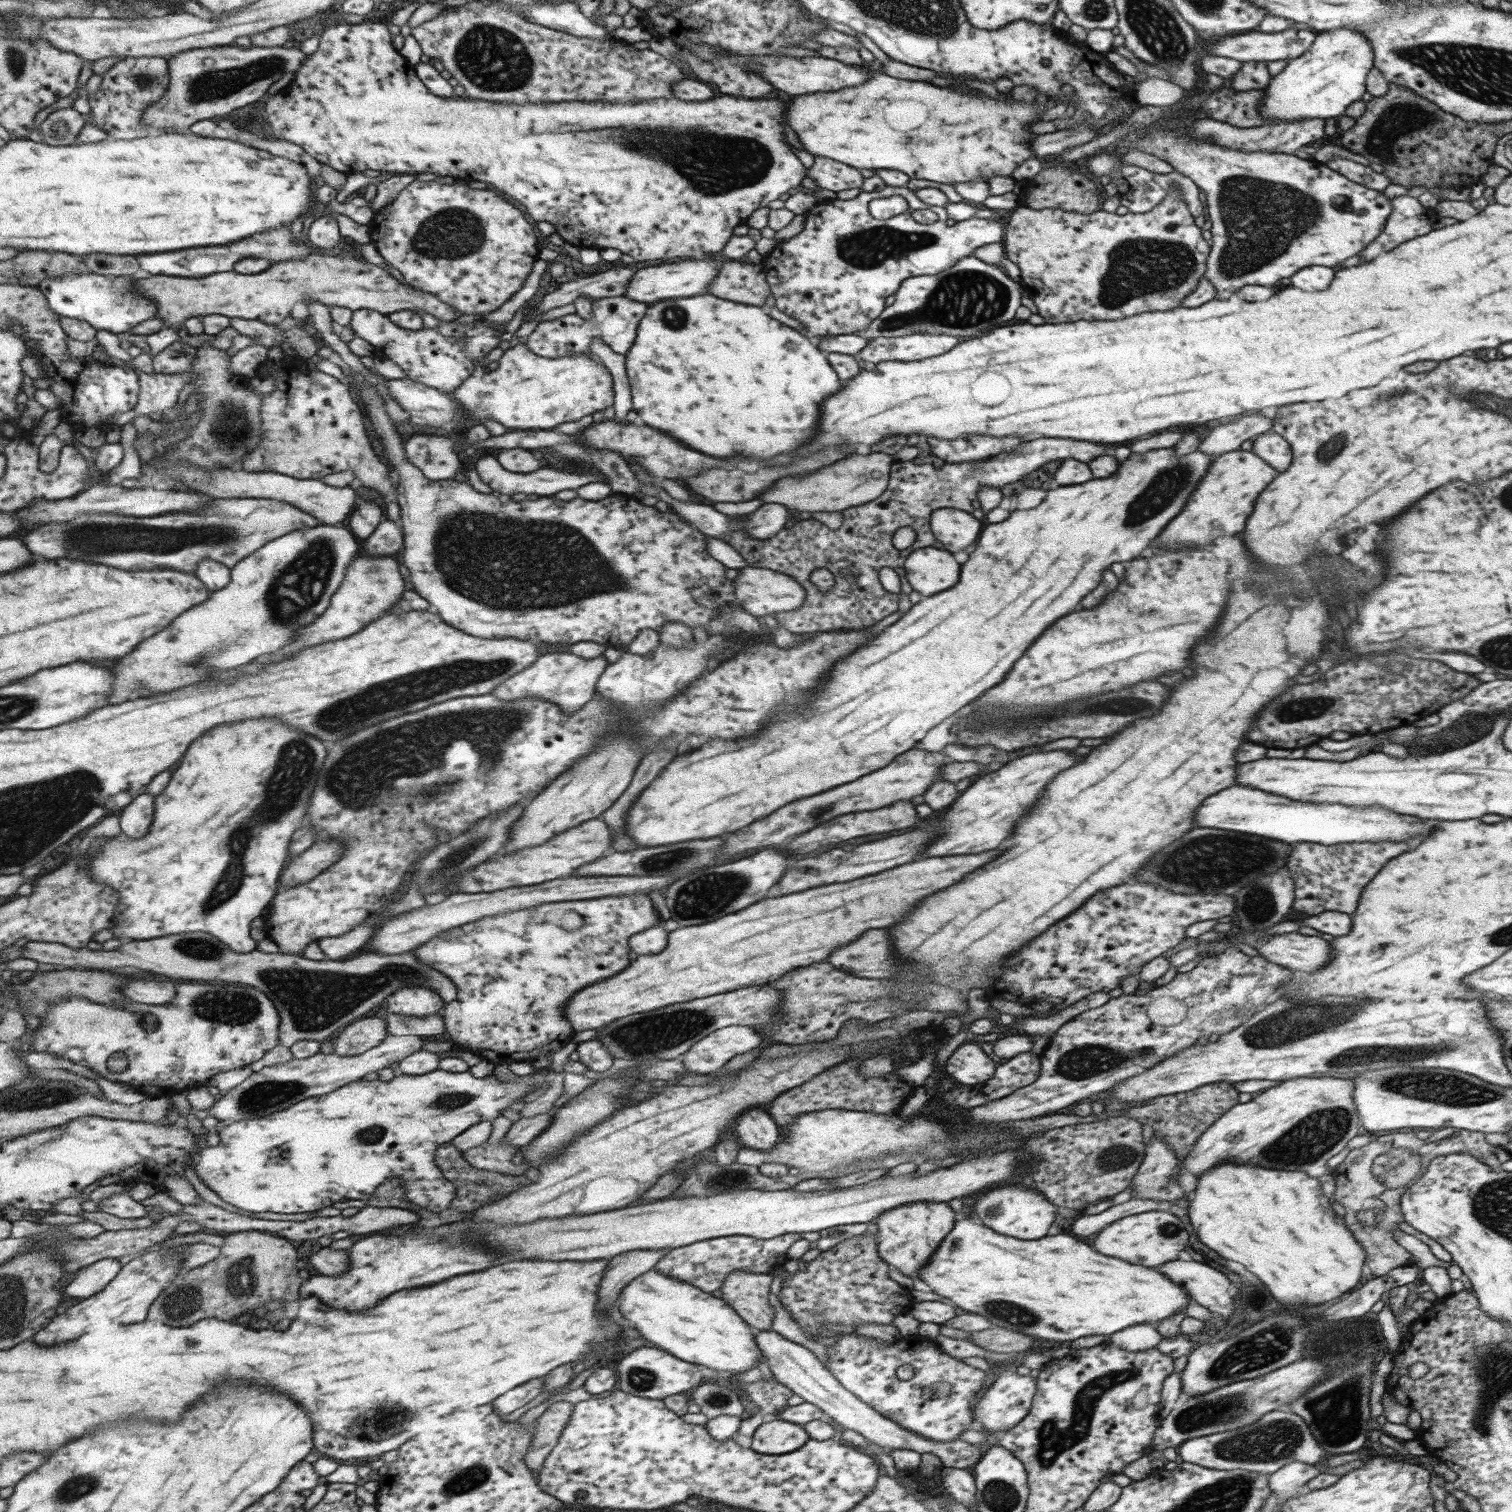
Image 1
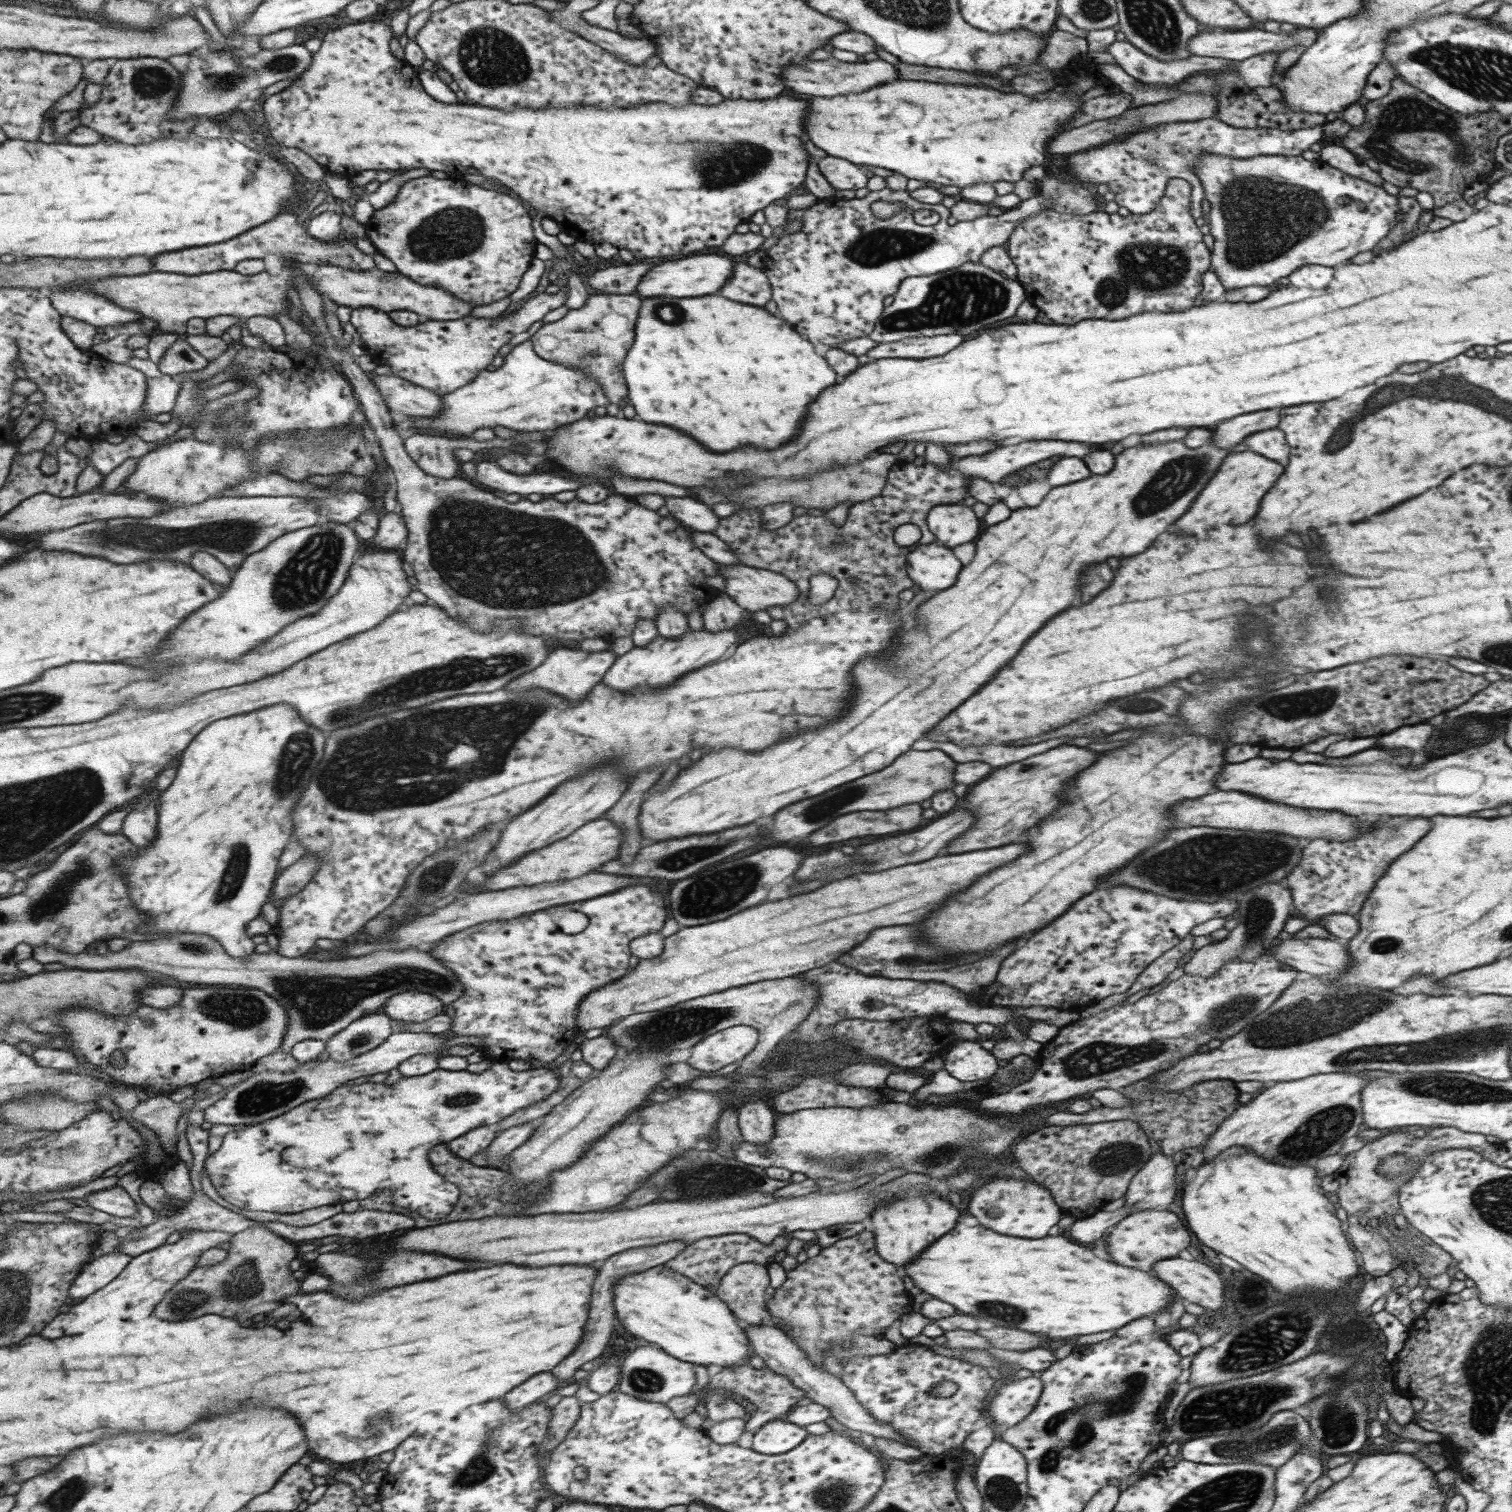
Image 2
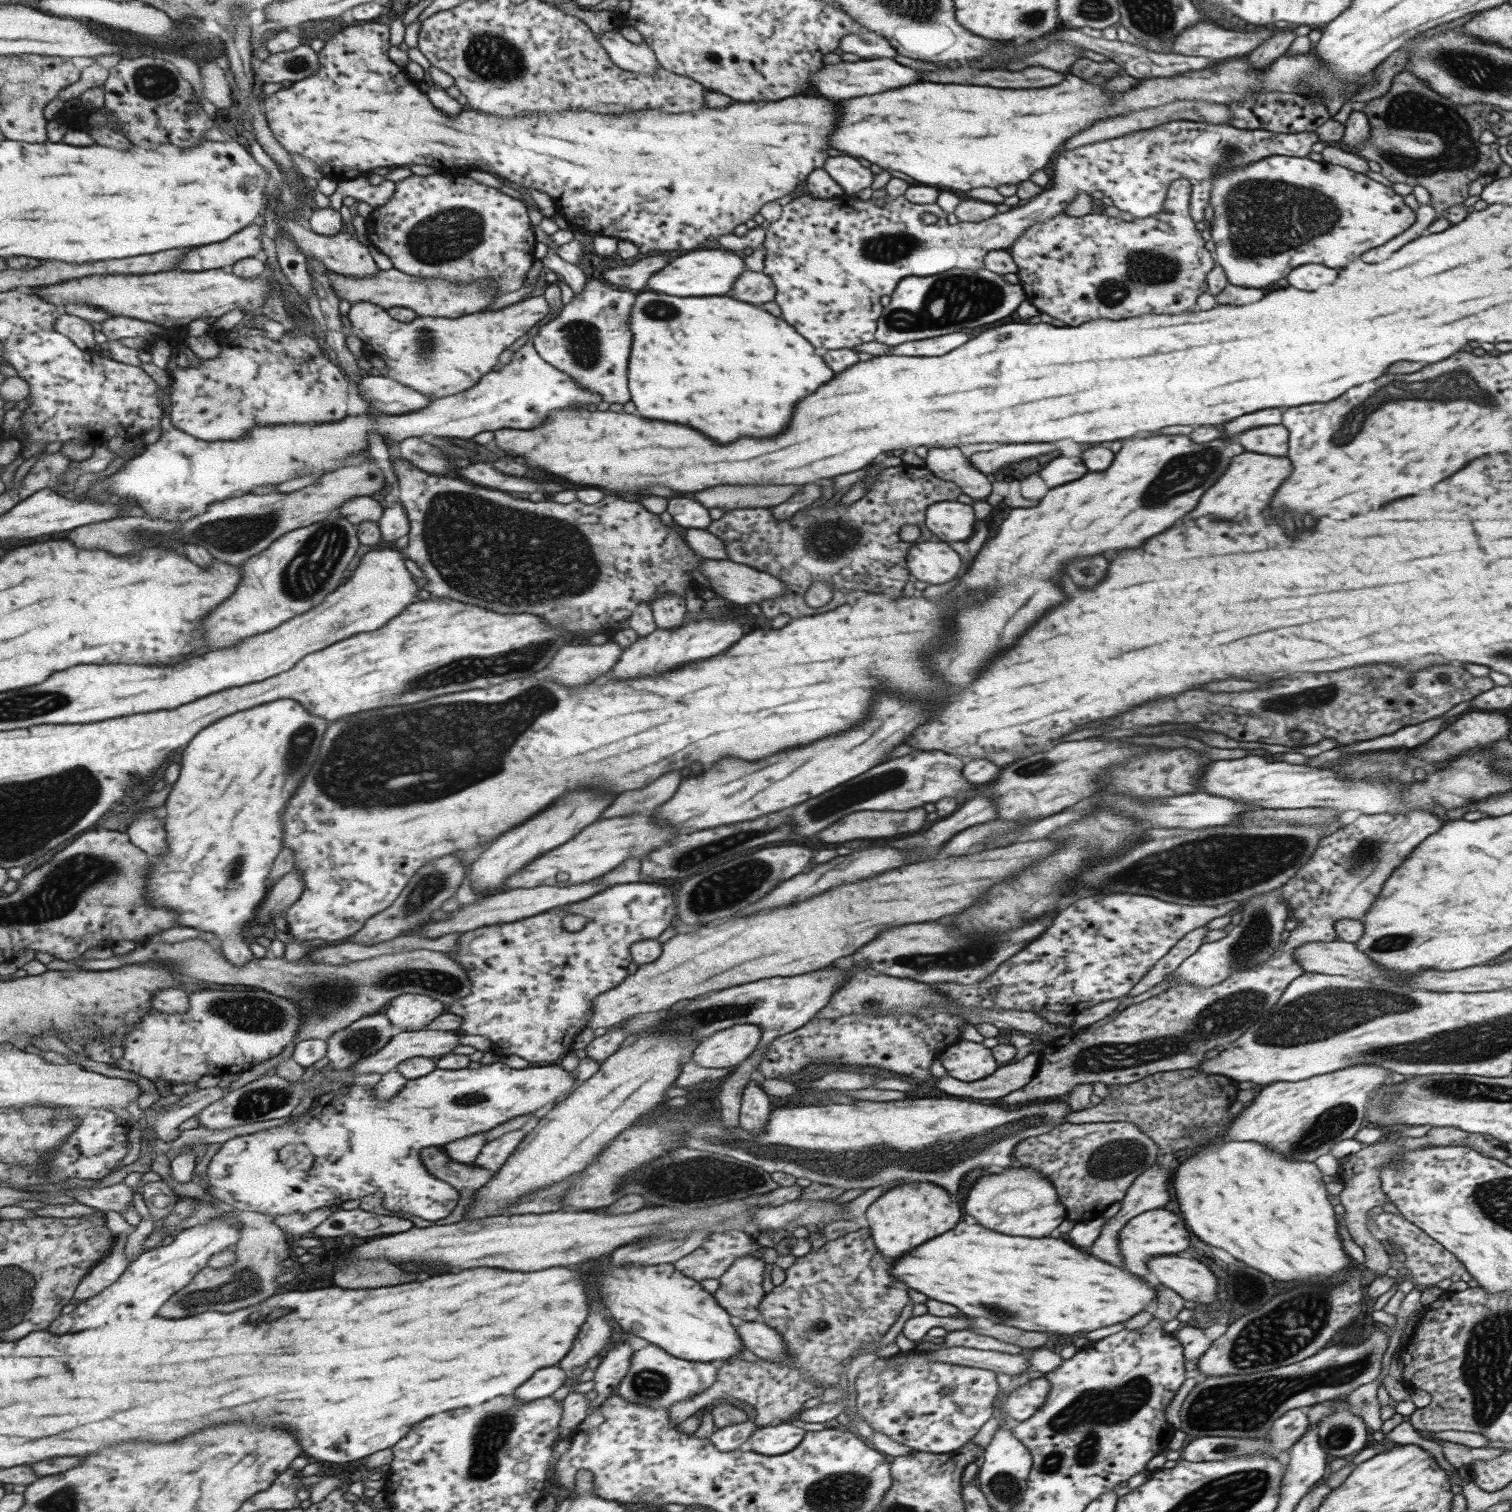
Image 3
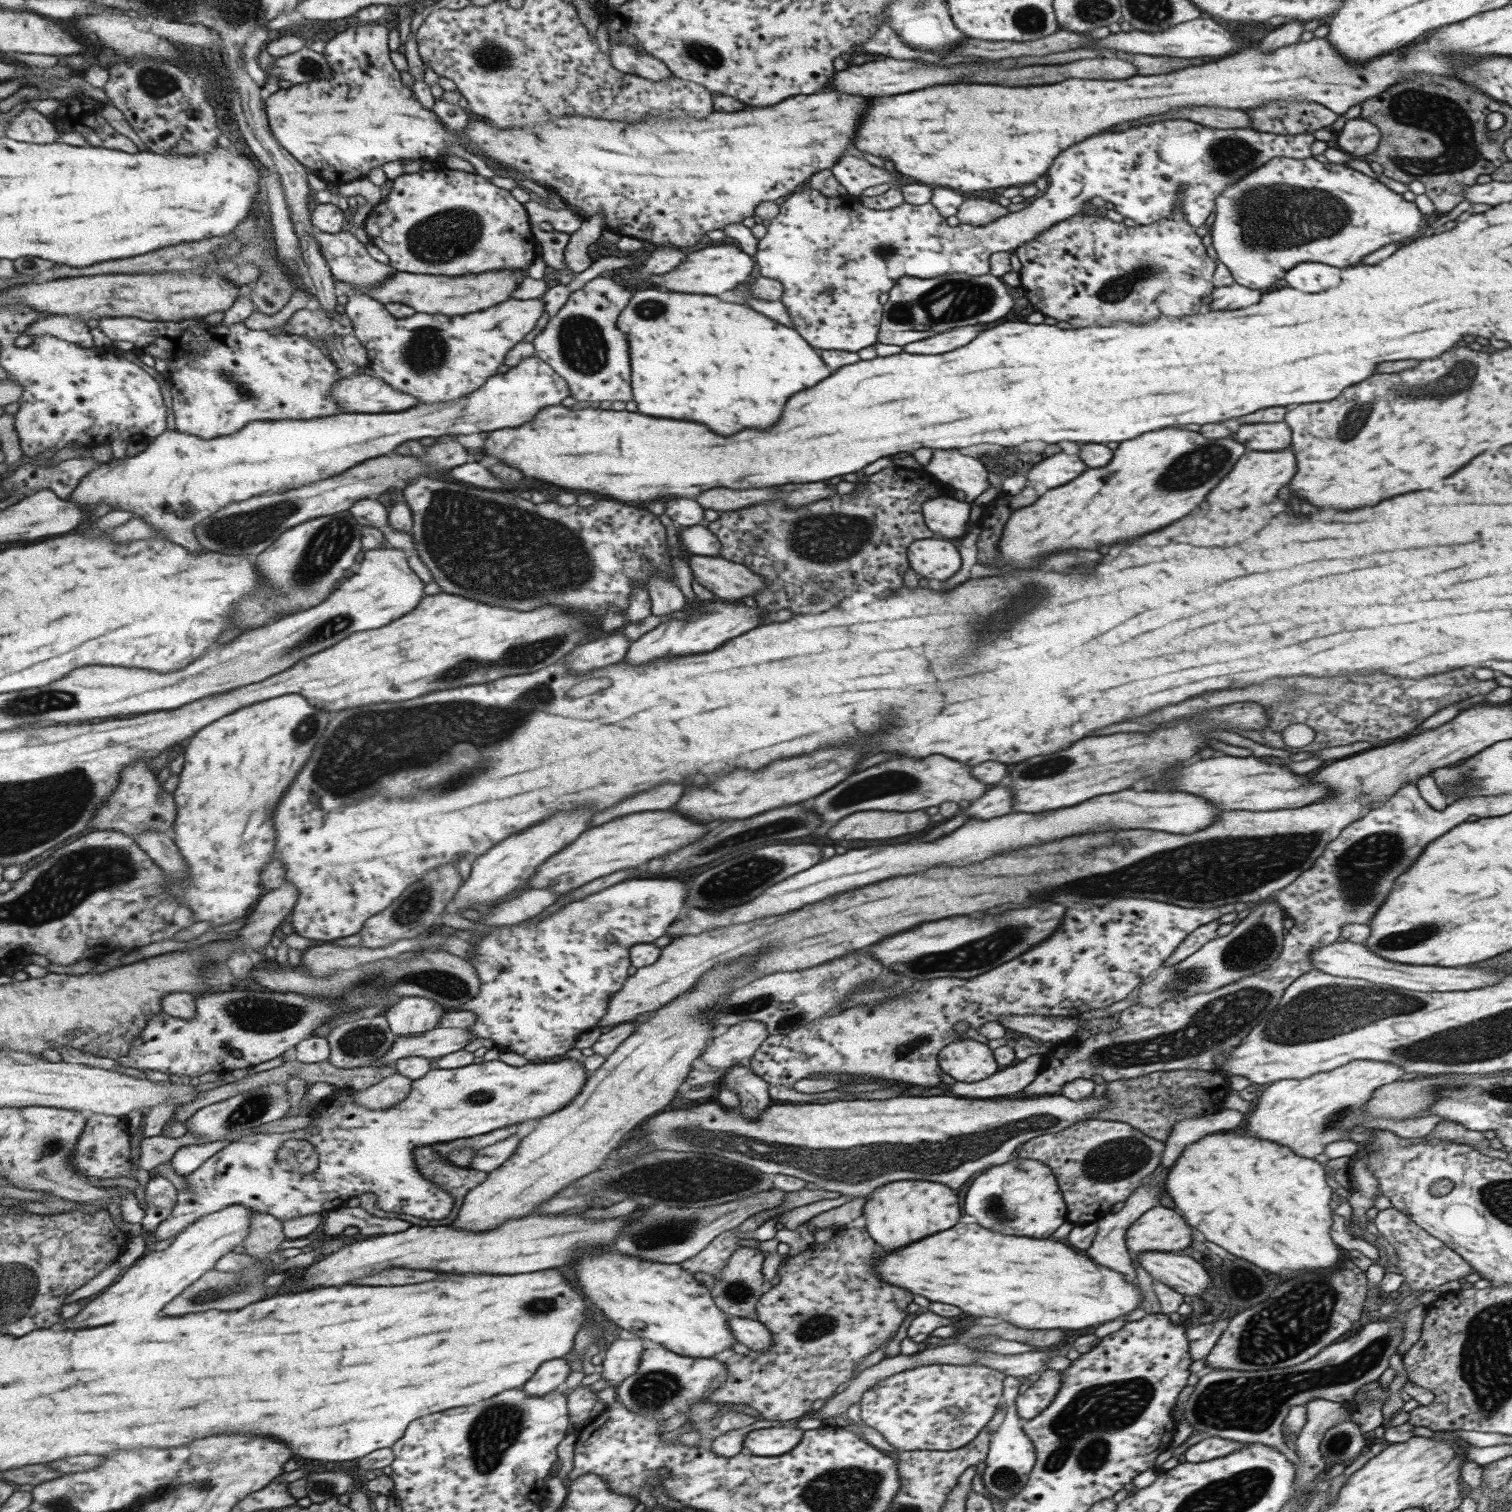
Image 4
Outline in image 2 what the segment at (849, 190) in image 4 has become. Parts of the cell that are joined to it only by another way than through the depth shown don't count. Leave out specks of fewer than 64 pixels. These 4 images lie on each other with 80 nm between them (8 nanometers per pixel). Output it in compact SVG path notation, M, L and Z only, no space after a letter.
M831 156L821 158L817 162L817 168L819 174L825 178L825 182L835 191L859 190L865 187L868 180L863 167L853 166L851 162L845 162L841 158L831 158Z

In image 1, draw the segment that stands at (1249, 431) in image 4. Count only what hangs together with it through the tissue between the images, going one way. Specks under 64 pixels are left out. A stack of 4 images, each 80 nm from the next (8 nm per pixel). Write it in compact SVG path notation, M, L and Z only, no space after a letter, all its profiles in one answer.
M1270 431L1255 435L1250 445L1250 451L1262 458L1278 473L1289 468L1292 459L1290 446L1287 441L1276 432Z

